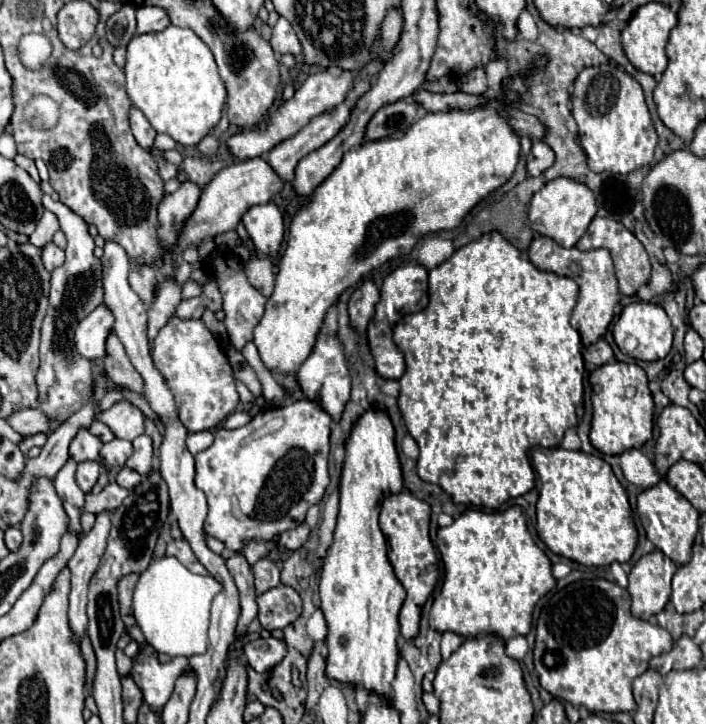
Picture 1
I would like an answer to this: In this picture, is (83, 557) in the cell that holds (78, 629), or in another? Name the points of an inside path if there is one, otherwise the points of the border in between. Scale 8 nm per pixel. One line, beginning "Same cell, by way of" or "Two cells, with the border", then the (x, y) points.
Same cell, by way of (74, 613), (83, 564)

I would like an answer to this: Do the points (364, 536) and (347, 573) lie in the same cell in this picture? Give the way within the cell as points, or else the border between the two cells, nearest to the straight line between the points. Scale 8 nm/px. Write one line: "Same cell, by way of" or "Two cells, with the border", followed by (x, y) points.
Same cell, by way of (351, 544)

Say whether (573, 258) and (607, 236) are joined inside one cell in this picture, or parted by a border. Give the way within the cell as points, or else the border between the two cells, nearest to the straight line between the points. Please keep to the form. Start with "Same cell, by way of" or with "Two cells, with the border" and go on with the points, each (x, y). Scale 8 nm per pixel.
Two cells, with the border (576, 246), (581, 251), (592, 251), (593, 249), (600, 248), (609, 251), (622, 296)

